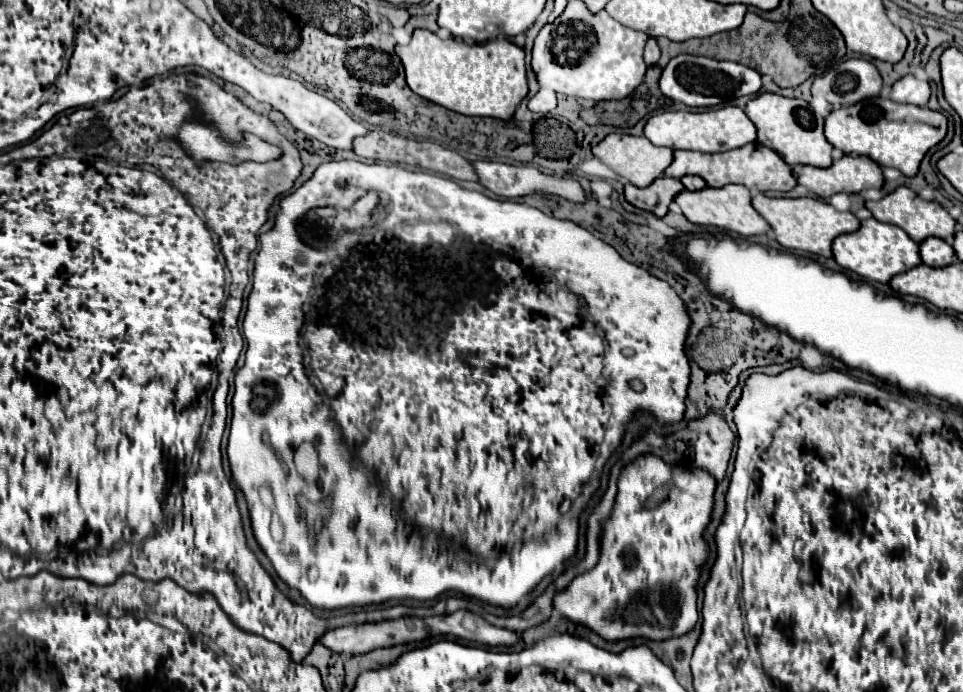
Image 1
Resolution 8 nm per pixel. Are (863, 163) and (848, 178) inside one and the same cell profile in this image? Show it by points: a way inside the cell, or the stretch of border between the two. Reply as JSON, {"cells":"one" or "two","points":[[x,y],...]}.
{"cells":"one","points":[[851,164]]}

